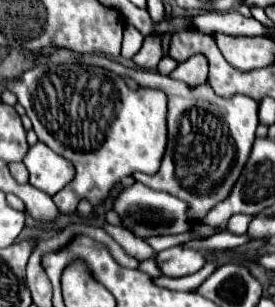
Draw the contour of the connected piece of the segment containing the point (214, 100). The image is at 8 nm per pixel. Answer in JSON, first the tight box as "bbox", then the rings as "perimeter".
{"bbox":[36,50,258,222],"perimeter":[[[52,50],[50,54],[36,56],[36,64],[64,64],[78,62],[100,66],[112,72],[118,72],[124,80],[134,80],[138,86],[158,88],[168,96],[168,146],[162,160],[160,170],[154,176],[136,172],[136,182],[146,184],[152,190],[170,192],[188,204],[188,216],[192,222],[200,222],[206,218],[206,212],[214,208],[214,204],[226,200],[230,196],[230,188],[234,188],[254,144],[254,132],[258,126],[258,104],[242,94],[232,98],[220,98],[212,92],[208,84],[188,88],[178,80],[170,80],[168,76],[160,76],[156,72],[146,72],[138,68],[124,66],[116,60],[98,54],[74,54],[72,50]]]}

